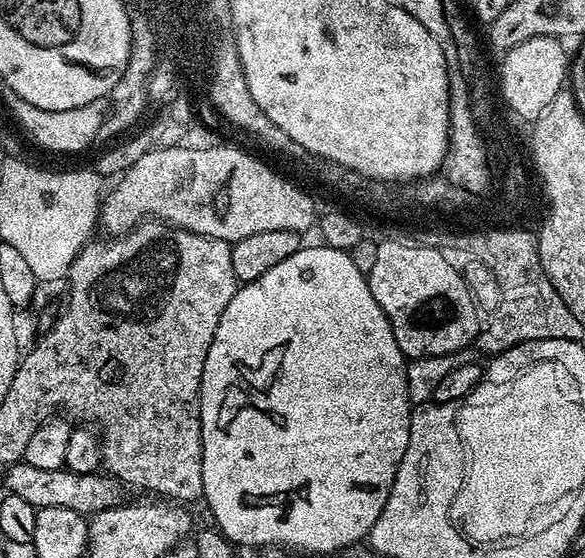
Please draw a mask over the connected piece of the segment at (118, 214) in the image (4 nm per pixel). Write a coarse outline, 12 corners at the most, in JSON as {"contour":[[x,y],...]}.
{"contour":[[216,143],[153,150],[106,192],[113,237],[148,219],[234,245],[314,228],[312,197]]}

